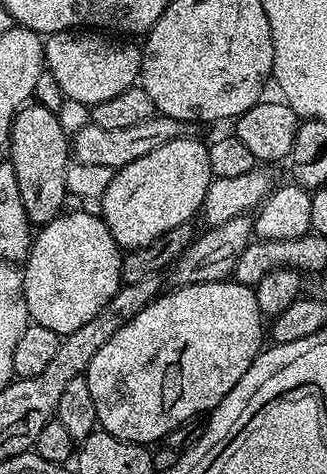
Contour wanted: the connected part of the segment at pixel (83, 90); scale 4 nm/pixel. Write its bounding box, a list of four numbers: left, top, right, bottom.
[45,30,142,106]

